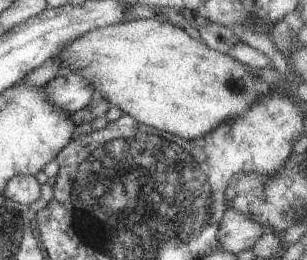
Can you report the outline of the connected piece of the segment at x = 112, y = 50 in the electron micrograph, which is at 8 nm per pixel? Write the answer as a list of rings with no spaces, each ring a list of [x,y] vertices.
[[[159,17],[155,19],[135,19],[133,21],[125,21],[106,27],[96,28],[88,33],[82,34],[79,38],[73,39],[73,42],[67,43],[60,52],[57,59],[64,66],[64,71],[81,75],[86,81],[92,83],[92,87],[96,92],[96,96],[101,96],[111,107],[121,109],[121,112],[132,116],[138,123],[165,131],[169,134],[177,135],[182,139],[201,138],[201,135],[207,134],[222,122],[227,122],[229,119],[235,118],[237,115],[242,115],[259,95],[263,95],[255,86],[258,77],[251,75],[250,68],[239,61],[234,60],[231,56],[225,53],[217,52],[210,49],[203,41],[197,41],[185,31],[182,27],[177,27],[161,20]]]

